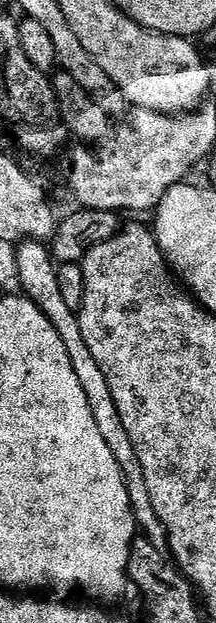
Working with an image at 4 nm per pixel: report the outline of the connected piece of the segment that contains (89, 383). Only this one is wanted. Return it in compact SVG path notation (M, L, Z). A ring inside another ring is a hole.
M22 241L16 245L18 271L16 281L21 285L23 296L30 298L50 319L50 327L58 331L58 339L62 339L62 347L66 347L66 355L70 355L70 367L74 367L74 375L78 375L78 383L82 391L86 391L86 403L90 403L90 415L94 415L94 423L98 423L98 431L102 439L106 439L106 447L110 447L118 467L122 467L122 475L126 479L126 491L130 495L132 514L139 532L147 537L154 547L168 549L166 527L162 527L162 519L158 519L158 511L154 511L154 502L150 500L150 491L146 488L146 471L142 471L142 462L138 460L138 451L134 451L134 443L130 443L130 435L126 435L126 427L122 427L122 415L118 415L118 406L114 404L114 395L110 395L110 383L106 383L106 375L102 375L102 367L86 347L86 339L82 339L82 327L75 308L68 306L64 298L64 289L60 286L60 277L56 274L57 262L54 260L49 246L42 241Z

